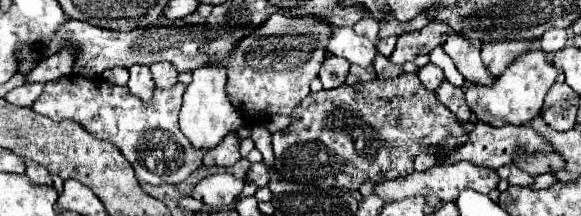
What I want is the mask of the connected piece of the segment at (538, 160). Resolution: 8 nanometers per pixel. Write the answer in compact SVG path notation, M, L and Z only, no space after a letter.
M555 153L555 155L527 155L527 159L519 159L519 165L523 171L527 171L529 175L537 177L543 173L553 173L559 169L565 169L565 159Z

